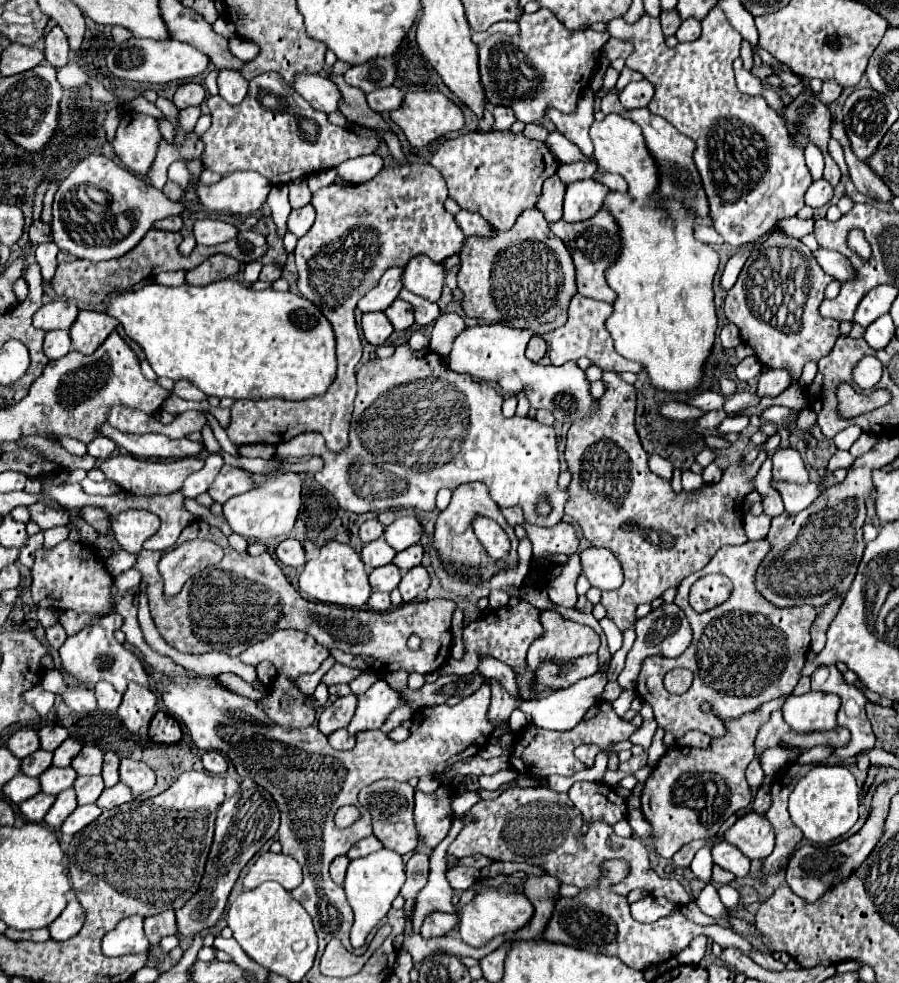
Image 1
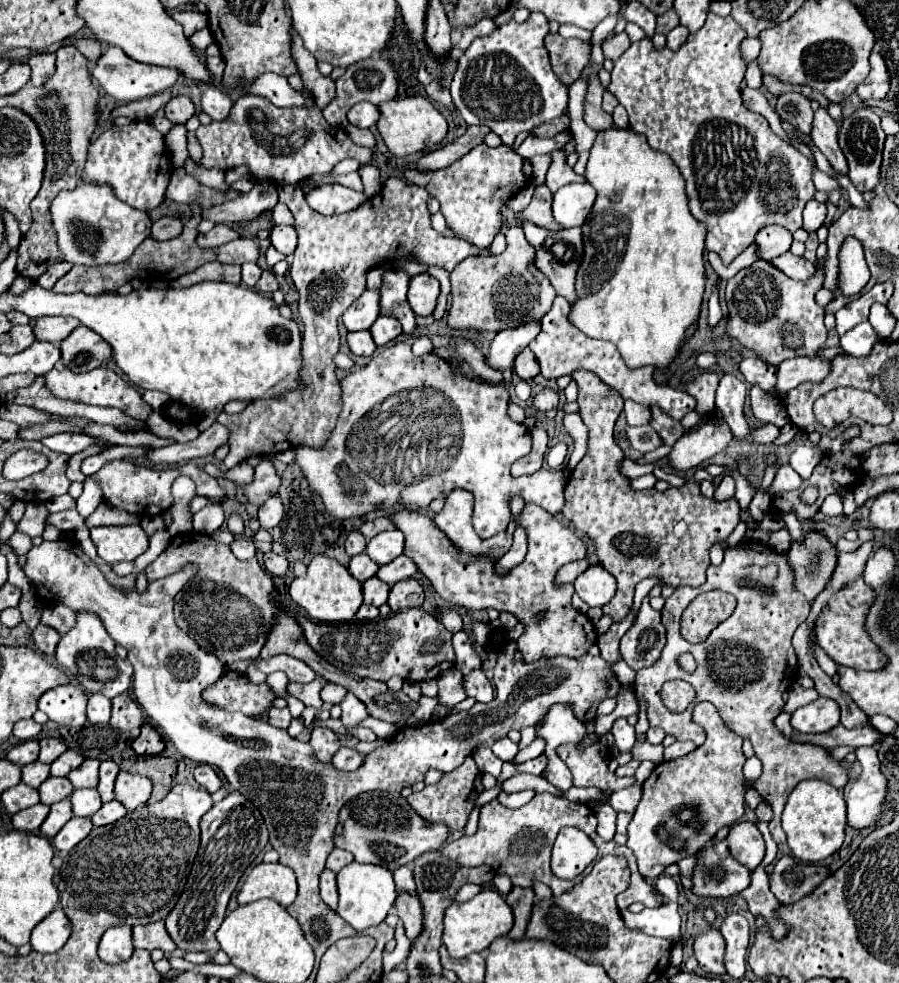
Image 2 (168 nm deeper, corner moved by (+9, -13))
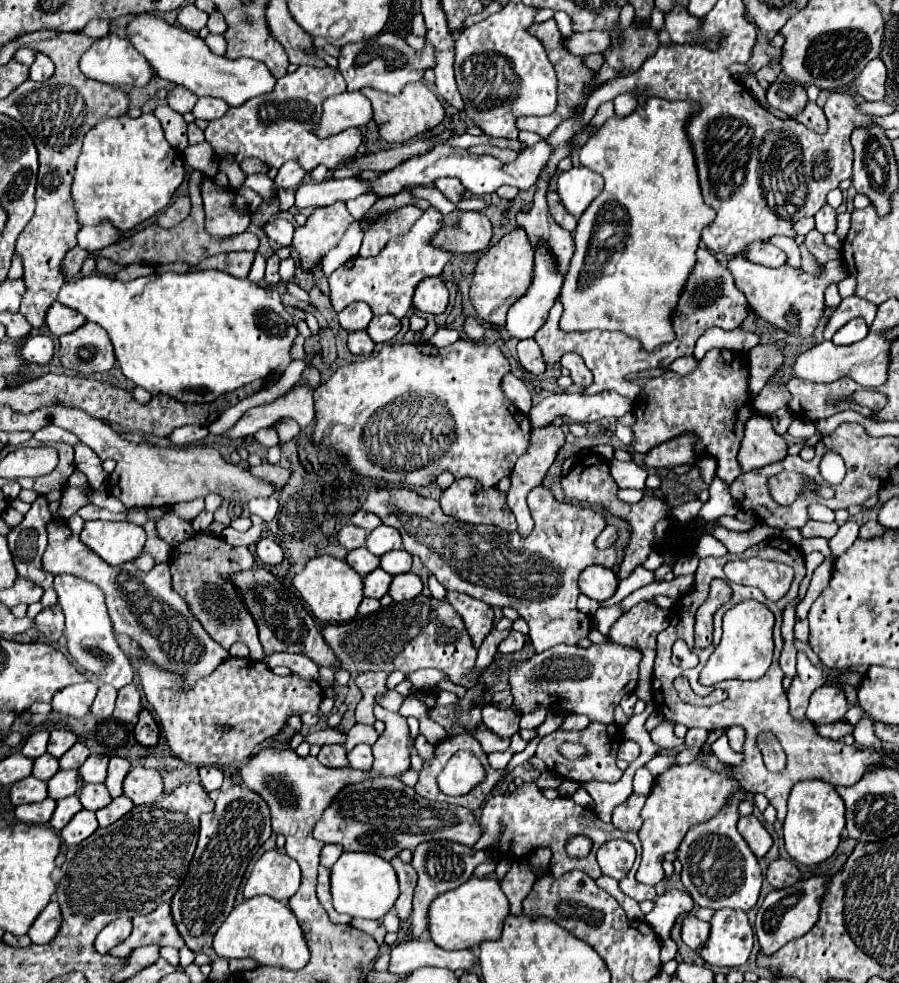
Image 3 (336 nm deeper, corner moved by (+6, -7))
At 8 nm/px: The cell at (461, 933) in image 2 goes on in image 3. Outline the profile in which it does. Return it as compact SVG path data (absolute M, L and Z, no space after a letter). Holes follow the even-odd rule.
M471 877L461 887L445 891L431 901L427 913L431 941L441 949L471 949L485 939L499 939L503 917L509 915L507 905L507 897L501 891L497 879Z

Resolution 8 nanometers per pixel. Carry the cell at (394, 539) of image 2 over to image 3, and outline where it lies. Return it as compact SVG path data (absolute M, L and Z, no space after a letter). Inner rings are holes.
M379 525L377 529L373 529L369 535L367 535L367 549L381 557L383 553L387 551L393 551L393 549L401 549L401 535L397 533L397 529L393 527L387 527L387 525Z

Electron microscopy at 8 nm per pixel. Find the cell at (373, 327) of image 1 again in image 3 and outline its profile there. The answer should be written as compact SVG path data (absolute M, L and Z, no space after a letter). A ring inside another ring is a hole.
M367 331L349 333L349 351L351 351L353 355L365 357L365 355L371 355L373 349L375 349L375 343L373 343L371 337L367 335Z

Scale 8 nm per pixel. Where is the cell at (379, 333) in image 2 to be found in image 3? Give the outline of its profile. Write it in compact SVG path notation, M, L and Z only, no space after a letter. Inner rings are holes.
M377 315L367 325L367 333L375 343L387 343L391 341L401 329L401 323L393 315Z

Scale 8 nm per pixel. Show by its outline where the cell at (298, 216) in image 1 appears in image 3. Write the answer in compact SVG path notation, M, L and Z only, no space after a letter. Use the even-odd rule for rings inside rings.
M271 219L263 225L263 231L269 239L279 243L281 247L289 247L293 239L293 225L287 219Z

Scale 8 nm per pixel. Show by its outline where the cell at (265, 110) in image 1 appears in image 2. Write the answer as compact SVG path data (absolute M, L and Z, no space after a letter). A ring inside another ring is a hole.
M240 95L224 121L200 125L196 137L202 145L202 167L228 171L246 165L250 177L274 185L300 185L316 173L328 173L342 159L356 159L360 165L372 161L372 149L358 147L346 131L330 127L318 107L314 109L278 109L266 97Z

